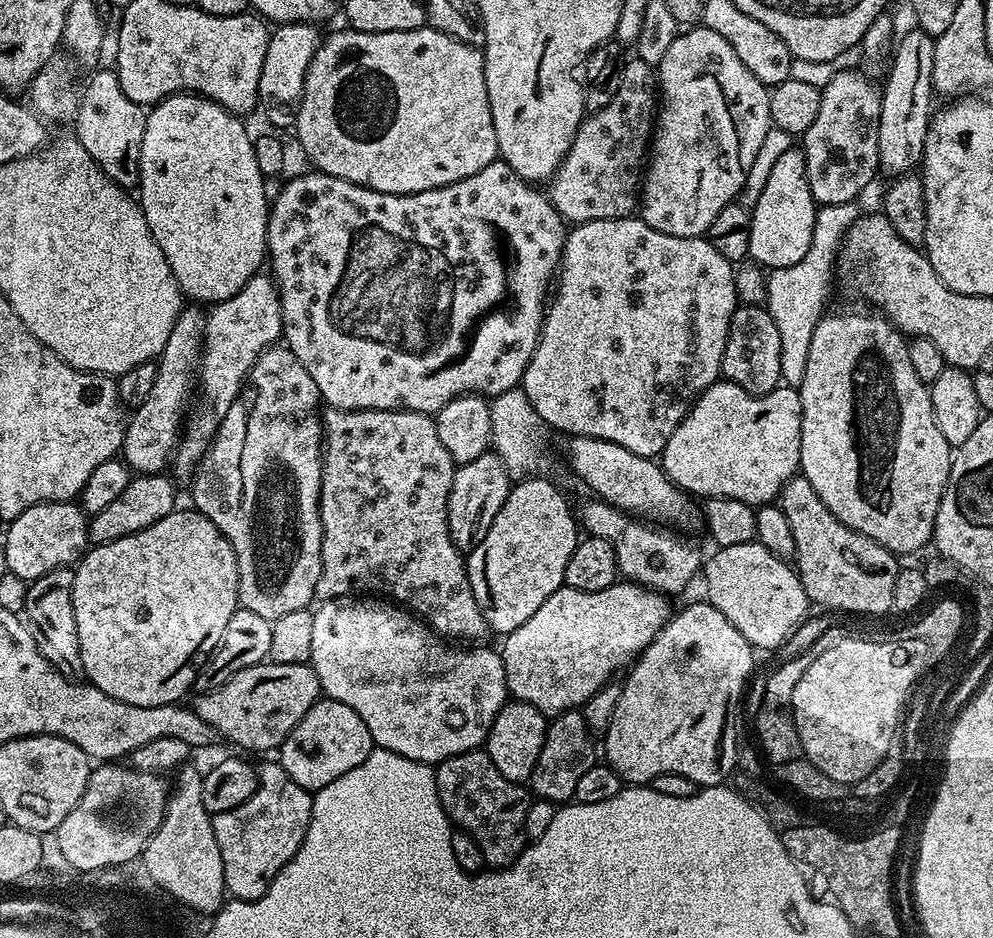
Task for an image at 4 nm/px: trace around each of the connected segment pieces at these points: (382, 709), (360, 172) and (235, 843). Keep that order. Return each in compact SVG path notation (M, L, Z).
M340 596L337 600L323 601L319 607L320 609L315 609L312 612L314 618L314 650L310 663L312 669L316 671L321 693L329 700L337 700L346 706L350 706L350 710L354 710L354 714L358 714L358 718L362 718L362 722L366 722L366 730L370 730L373 745L382 747L394 754L402 754L420 764L435 766L451 756L477 751L487 741L488 731L494 722L494 718L504 709L504 705L510 696L506 682L504 658L497 649L495 652L492 648L480 648L484 646L456 646L460 648L451 648L448 645L451 643L433 632L423 620L403 607L392 602L385 602L380 598Z
M425 26L418 30L402 30L386 34L366 34L365 32L332 32L323 37L314 58L308 64L304 79L304 93L300 109L296 115L294 133L302 151L317 172L325 172L334 178L354 182L363 188L378 190L382 194L418 194L422 190L434 190L450 186L470 174L478 174L490 162L498 159L494 118L490 114L490 102L486 94L486 74L484 73L484 53L475 44L467 44L450 34L442 34L436 28Z
M278 762L259 765L258 779L254 794L242 806L229 812L223 812L212 817L214 838L218 838L218 850L222 850L222 870L224 871L224 886L227 895L233 900L257 900L266 894L270 882L280 873L282 866L298 854L302 842L306 838L306 830L312 817L313 793L307 788L298 786L290 774L284 772Z

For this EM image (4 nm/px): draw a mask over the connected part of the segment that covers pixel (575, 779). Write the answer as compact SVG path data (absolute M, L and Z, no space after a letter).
M583 711L562 712L559 716L551 717L542 754L538 754L538 762L534 762L530 781L531 795L541 800L550 800L557 806L571 801L578 790L582 774L586 774L586 770L597 763L598 748L592 745L592 740L594 733L586 726Z

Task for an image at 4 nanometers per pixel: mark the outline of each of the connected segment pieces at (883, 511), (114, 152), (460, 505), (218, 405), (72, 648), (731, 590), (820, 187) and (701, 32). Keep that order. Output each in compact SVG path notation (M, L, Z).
M836 312L821 316L816 323L814 338L810 338L810 358L806 358L806 378L802 378L799 386L800 401L802 402L802 446L800 447L799 471L814 486L818 498L826 502L826 510L838 518L850 530L858 530L858 534L866 534L874 542L878 542L893 554L900 552L916 552L919 548L929 547L934 530L934 522L938 514L938 506L942 502L942 494L946 490L946 482L950 474L953 445L942 438L942 430L938 430L938 422L932 409L932 393L929 385L914 374L914 365L910 362L908 340L883 315L872 312Z
M111 67L96 72L78 96L79 104L74 117L74 135L78 143L94 158L116 184L132 190L140 183L140 151L142 134L146 134L146 112L141 105L130 102Z
M494 450L482 453L478 458L474 458L474 462L466 462L457 467L454 486L450 486L448 503L450 538L457 550L465 554L473 552L478 542L486 538L486 530L494 526L494 518L498 518L498 510L502 510L513 483L508 468Z
M268 274L251 276L246 282L246 286L242 286L242 290L238 290L238 294L220 301L207 313L202 337L202 355L198 365L198 392L200 388L200 397L197 398L196 405L194 405L195 400L191 405L190 413L187 415L186 423L182 428L180 443L176 446L174 468L176 464L177 473L175 472L175 475L177 477L180 475L188 478L195 473L200 461L208 453L208 445L215 438L222 418L226 418L226 410L230 410L230 406L244 388L244 382L247 380L254 362L263 352L273 347L281 339L283 330L284 319L280 305L280 292L276 289L275 280Z
M71 567L42 574L42 578L33 580L28 585L23 615L42 658L46 658L46 662L50 662L50 666L54 666L58 674L68 680L80 682L85 679L85 674L82 666L82 646L78 646L78 622L74 622L73 586L74 571Z
M758 542L716 548L713 553L713 556L709 560L707 557L702 564L702 580L704 576L704 588L708 591L707 603L713 604L726 618L726 622L730 622L730 626L734 626L734 630L738 630L738 634L742 634L742 638L752 644L753 649L780 650L804 623L810 612L809 598L795 567L789 561L779 560L777 556L770 554L770 550L766 550Z
M848 68L845 72L836 72L820 88L821 106L814 122L802 135L802 149L806 160L806 176L809 178L810 194L815 203L841 204L855 200L858 194L870 181L877 179L880 172L880 159L878 158L878 126L880 125L881 89L868 76Z
M692 26L681 31L674 38L674 42L670 42L670 50L666 50L666 58L662 58L662 62L658 66L658 111L654 117L650 159L647 161L646 171L642 176L642 203L638 208L639 215L651 228L671 236L704 236L710 222L714 222L718 210L722 210L722 206L733 203L739 197L747 175L750 173L750 166L753 165L754 158L761 149L762 140L769 128L773 127L769 93L769 89L764 83L758 78L754 78L754 74L750 74L750 70L746 70L746 66L742 66L742 58L738 58L738 54L734 54L734 46L730 46L730 42L726 42L726 38L722 38L722 34L703 26Z

